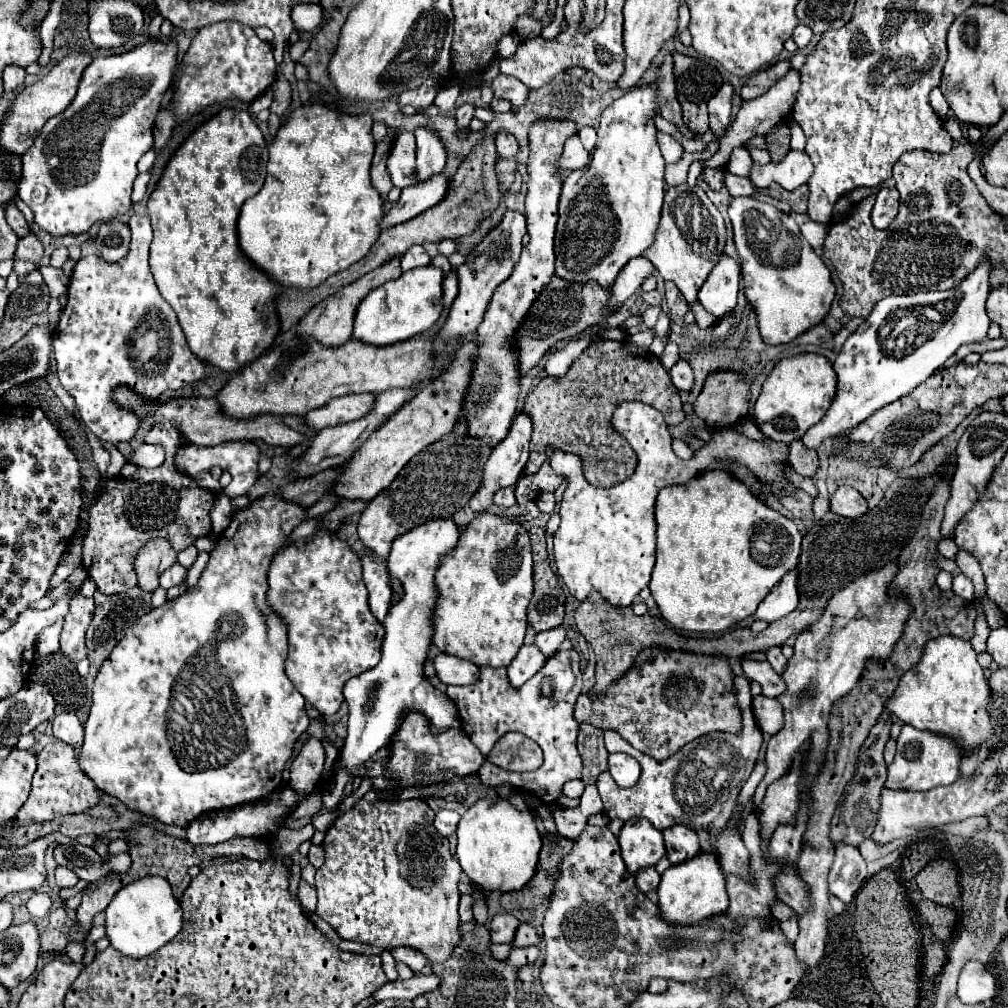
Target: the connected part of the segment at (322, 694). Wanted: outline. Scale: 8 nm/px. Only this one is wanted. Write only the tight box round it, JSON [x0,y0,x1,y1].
[268,529,384,717]

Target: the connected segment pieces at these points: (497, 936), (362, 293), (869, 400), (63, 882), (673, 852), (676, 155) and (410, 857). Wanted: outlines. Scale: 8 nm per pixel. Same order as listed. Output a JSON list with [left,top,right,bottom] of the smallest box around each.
[[490,913,520,943],[298,257,402,347],[802,257,990,449],[56,867,78,887],[664,825,700,865],[658,133,684,163],[316,799,460,963]]

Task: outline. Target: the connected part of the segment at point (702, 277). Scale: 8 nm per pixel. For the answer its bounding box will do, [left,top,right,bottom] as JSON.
[642,183,726,303]

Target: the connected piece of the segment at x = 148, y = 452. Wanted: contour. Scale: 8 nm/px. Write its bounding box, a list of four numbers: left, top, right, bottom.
[134,445,164,467]

